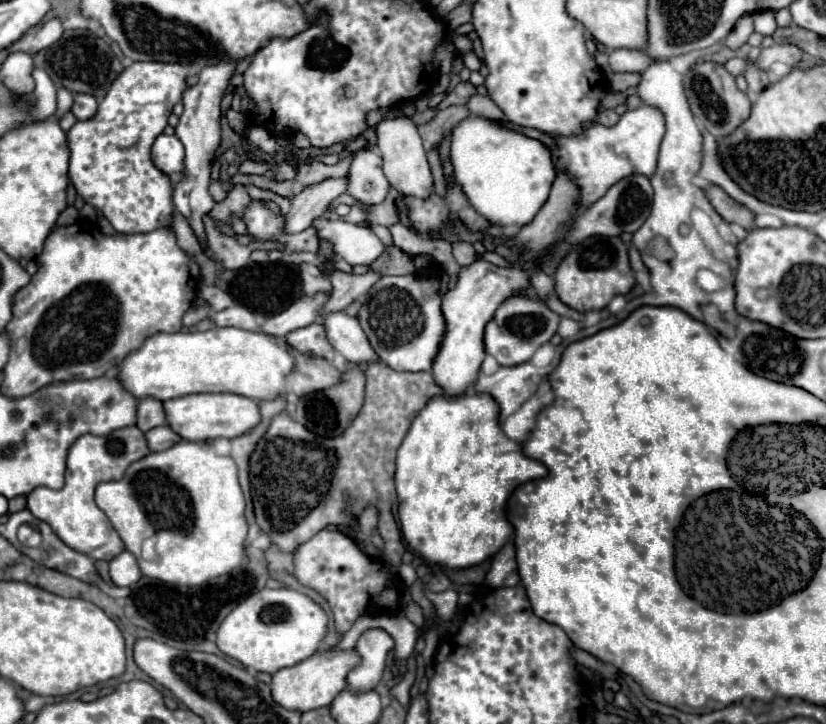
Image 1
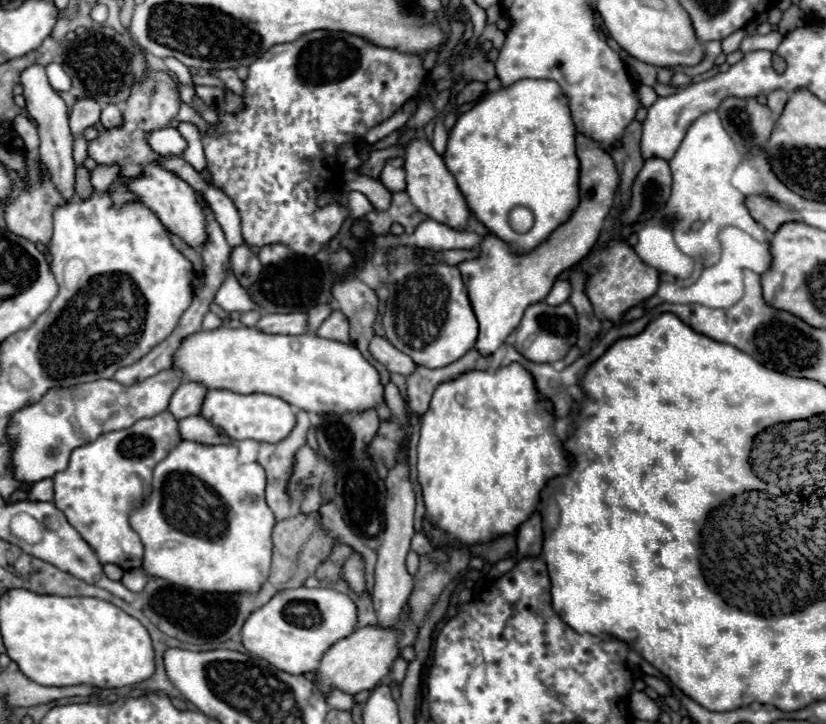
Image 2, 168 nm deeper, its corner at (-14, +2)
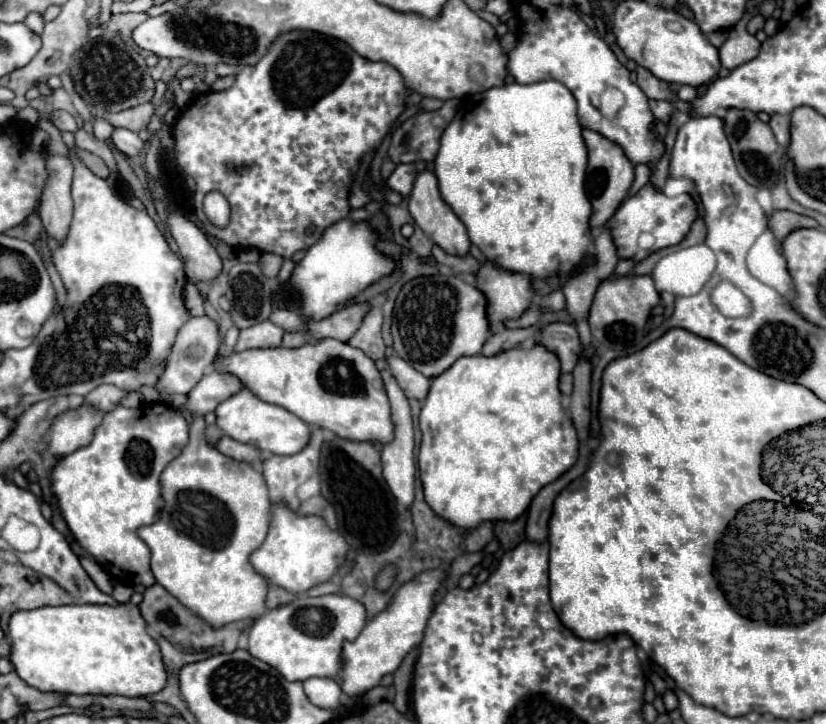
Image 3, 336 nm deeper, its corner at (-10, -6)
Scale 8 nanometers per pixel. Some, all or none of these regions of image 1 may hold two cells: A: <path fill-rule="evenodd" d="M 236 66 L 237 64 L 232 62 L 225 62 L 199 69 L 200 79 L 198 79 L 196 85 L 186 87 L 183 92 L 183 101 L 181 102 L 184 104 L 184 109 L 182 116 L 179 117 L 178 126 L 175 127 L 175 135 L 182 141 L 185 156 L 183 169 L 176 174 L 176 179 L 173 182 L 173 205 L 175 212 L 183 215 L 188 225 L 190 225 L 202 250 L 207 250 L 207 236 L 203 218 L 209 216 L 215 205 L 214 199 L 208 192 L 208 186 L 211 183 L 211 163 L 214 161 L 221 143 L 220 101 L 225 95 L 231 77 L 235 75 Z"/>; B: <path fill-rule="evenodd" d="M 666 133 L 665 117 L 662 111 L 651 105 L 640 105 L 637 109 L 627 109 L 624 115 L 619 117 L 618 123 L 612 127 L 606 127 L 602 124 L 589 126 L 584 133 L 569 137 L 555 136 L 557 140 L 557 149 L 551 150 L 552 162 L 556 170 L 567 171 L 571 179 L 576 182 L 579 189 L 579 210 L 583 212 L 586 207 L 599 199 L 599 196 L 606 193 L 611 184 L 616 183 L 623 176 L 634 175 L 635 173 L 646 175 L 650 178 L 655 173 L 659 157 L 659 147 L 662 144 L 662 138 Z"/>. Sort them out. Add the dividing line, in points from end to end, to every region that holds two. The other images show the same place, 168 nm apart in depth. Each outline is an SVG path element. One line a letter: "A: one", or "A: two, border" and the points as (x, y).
A: one
B: one

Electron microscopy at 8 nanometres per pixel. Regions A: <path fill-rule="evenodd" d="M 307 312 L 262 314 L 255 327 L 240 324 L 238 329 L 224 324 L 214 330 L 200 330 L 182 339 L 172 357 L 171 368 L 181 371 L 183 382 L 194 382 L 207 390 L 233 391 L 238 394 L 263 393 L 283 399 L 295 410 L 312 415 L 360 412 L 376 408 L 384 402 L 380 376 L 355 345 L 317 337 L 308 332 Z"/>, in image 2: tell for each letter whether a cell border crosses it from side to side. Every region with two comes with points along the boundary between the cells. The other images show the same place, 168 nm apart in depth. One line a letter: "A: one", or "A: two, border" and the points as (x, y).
A: two, border (255, 328), (268, 333), (292, 335), (308, 333)

